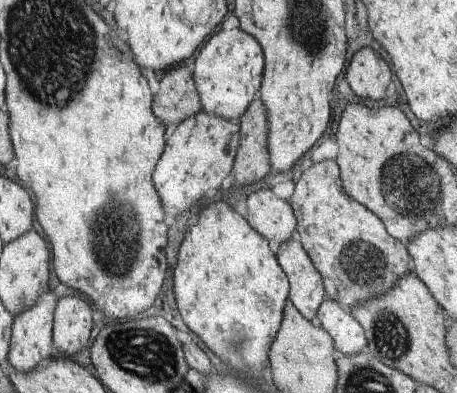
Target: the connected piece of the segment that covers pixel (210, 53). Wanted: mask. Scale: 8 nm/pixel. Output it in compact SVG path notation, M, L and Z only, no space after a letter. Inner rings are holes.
M239 27L217 32L201 47L194 60L194 79L205 112L226 119L239 120L250 104L259 96L264 79L262 44Z

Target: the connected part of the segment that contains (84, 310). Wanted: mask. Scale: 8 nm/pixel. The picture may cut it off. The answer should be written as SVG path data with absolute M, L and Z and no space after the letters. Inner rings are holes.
M60 298L54 316L54 344L61 355L75 354L89 344L93 332L93 308L87 298Z

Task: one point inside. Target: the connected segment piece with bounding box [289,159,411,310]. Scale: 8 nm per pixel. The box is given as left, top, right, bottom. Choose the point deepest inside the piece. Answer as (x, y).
(358, 258)

